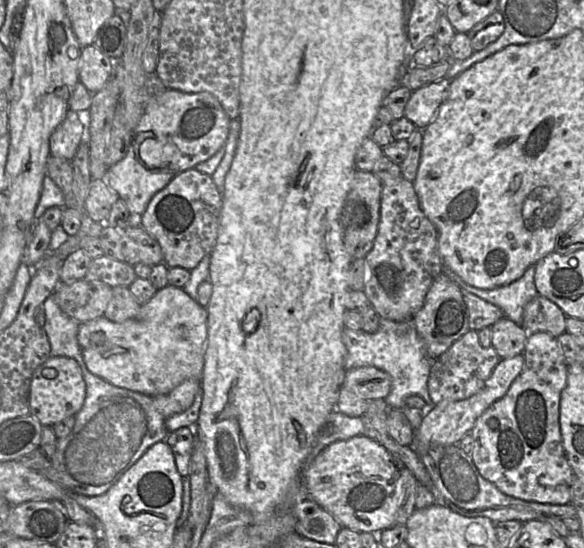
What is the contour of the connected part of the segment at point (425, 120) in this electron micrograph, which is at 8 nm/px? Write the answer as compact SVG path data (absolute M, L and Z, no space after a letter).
M443 78L414 90L405 107L407 117L418 129L425 129L450 94L451 80Z

